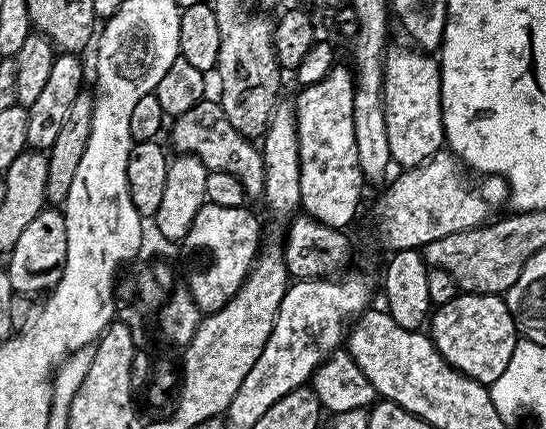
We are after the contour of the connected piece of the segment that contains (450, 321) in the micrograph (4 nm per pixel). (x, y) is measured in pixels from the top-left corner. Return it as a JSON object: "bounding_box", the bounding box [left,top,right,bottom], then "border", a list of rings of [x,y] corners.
{"bounding_box":[427,293,519,385],"border":[[[458,293],[454,299],[447,301],[447,305],[432,312],[427,334],[435,349],[439,349],[451,366],[486,385],[494,383],[503,374],[503,369],[507,369],[507,361],[511,361],[511,353],[515,353],[515,345],[519,342],[515,321],[504,298],[499,295]]]}

